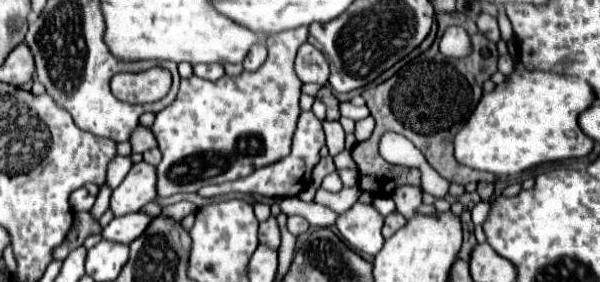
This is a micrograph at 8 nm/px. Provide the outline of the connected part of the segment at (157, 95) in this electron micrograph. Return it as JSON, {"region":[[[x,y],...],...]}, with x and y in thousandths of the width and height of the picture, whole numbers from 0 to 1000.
{"region":[[[267,238],[240,259],[197,259],[190,273],[190,344],[210,365],[257,365],[277,344],[283,294],[283,259]]]}

